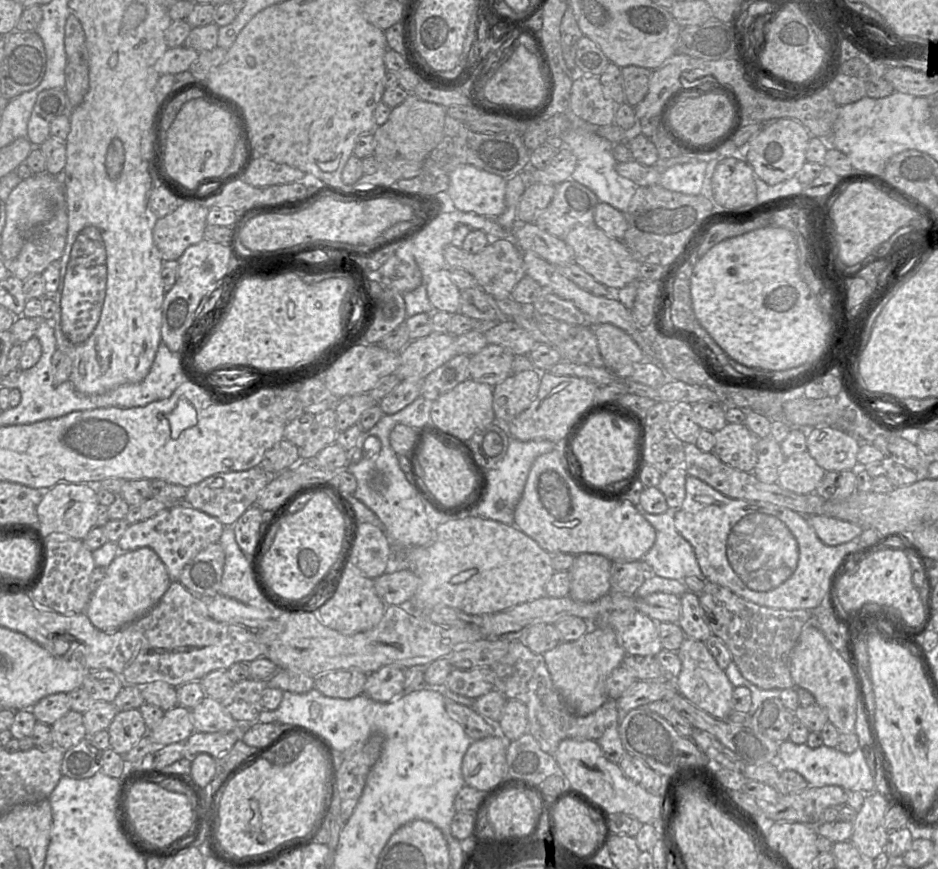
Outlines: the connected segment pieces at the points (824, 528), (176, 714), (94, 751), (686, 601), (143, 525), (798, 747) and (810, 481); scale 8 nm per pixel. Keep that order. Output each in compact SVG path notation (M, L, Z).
M827 515L806 516L820 540L828 546L836 546L857 539L863 528L846 520Z
M178 704L166 711L161 722L152 730L149 730L146 735L156 745L166 746L185 742L194 731L191 710Z
M85 737L76 746L64 751L62 775L73 779L92 777L101 771L102 752L91 737Z
M687 591L680 597L680 601L682 608L679 627L687 638L706 642L712 632L700 606L698 594Z
M178 504L158 512L155 516L130 524L117 542L119 552L133 551L142 547L153 549L166 566L172 581L178 581L184 566L200 551L221 537L224 525L188 504Z
M790 740L779 743L777 763L781 768L793 770L804 777L809 786L839 786L844 790L861 791L865 794L875 790L875 782L860 748L845 754L838 748L821 745L810 748L807 744L794 744Z
M809 452L794 453L786 457L777 483L797 494L812 494L825 473Z

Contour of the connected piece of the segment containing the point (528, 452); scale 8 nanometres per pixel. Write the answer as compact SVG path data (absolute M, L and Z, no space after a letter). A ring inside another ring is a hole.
M510 438L504 458L493 469L487 470L489 479L488 493L483 503L476 510L475 515L514 525L515 507L523 494L532 464L539 456L549 453L556 448L558 448L558 444L551 441L519 441Z

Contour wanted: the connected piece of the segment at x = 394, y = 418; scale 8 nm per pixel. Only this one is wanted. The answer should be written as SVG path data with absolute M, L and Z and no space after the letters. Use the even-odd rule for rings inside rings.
M420 395L399 412L384 414L370 430L362 432L355 448L350 452L350 463L346 469L357 480L357 488L353 496L363 502L381 520L384 531L392 542L393 556L395 550L425 546L434 538L434 517L410 485L400 467L398 455L390 444L390 433L397 424L413 427L418 432L429 426L432 403L433 401ZM371 436L380 440L381 450L377 456L366 457L364 443Z

